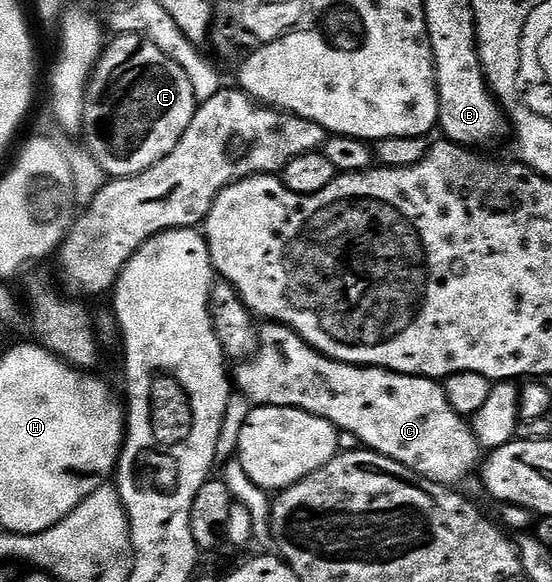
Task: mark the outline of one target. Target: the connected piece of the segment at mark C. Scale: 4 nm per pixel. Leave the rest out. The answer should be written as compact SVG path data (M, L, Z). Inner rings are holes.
M266 322L264 326L259 331L260 346L257 351L248 361L238 362L237 371L235 367L236 390L250 404L258 407L294 407L315 417L323 417L338 432L350 431L361 442L358 444L364 445L368 450L391 457L416 475L436 483L461 485L457 483L463 482L472 471L474 474L482 458L483 448L474 437L466 416L451 409L451 401L447 401L445 388L438 380L384 371L381 367L356 367L354 363L340 363L323 352L316 351L290 327L271 322Z

